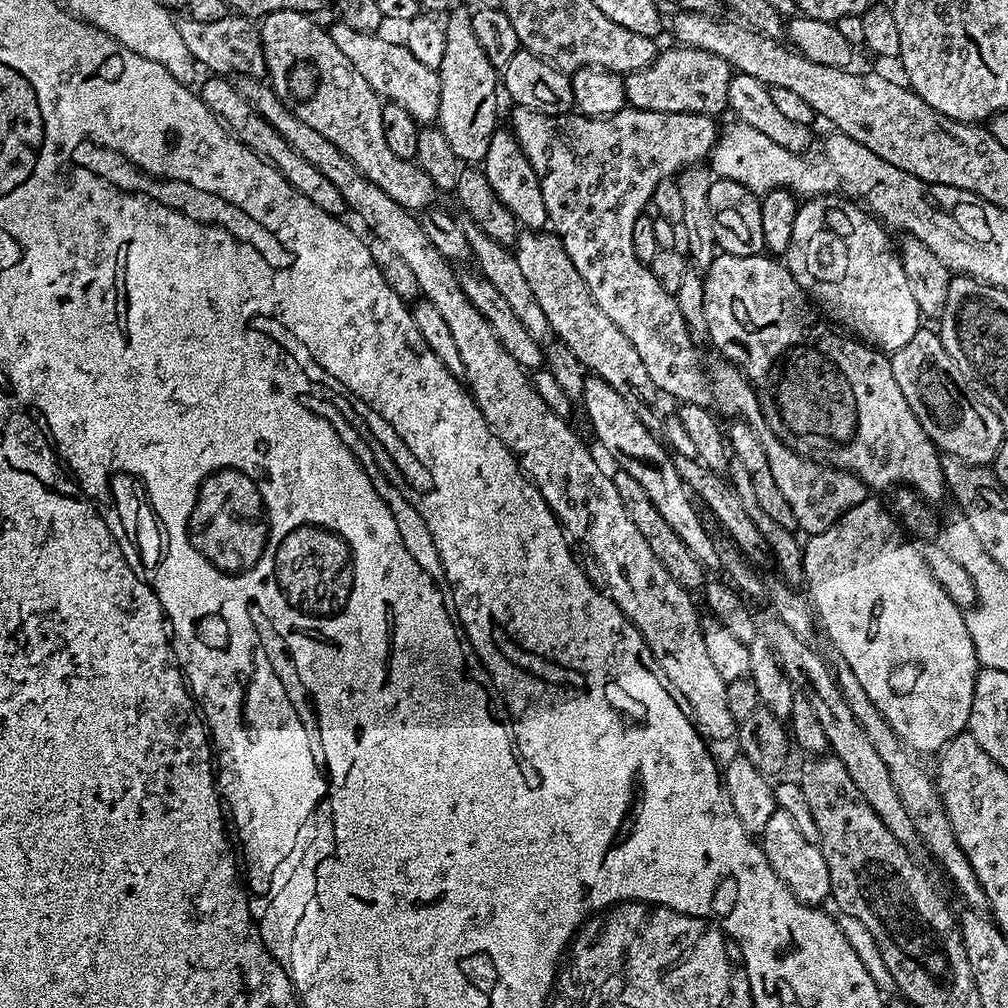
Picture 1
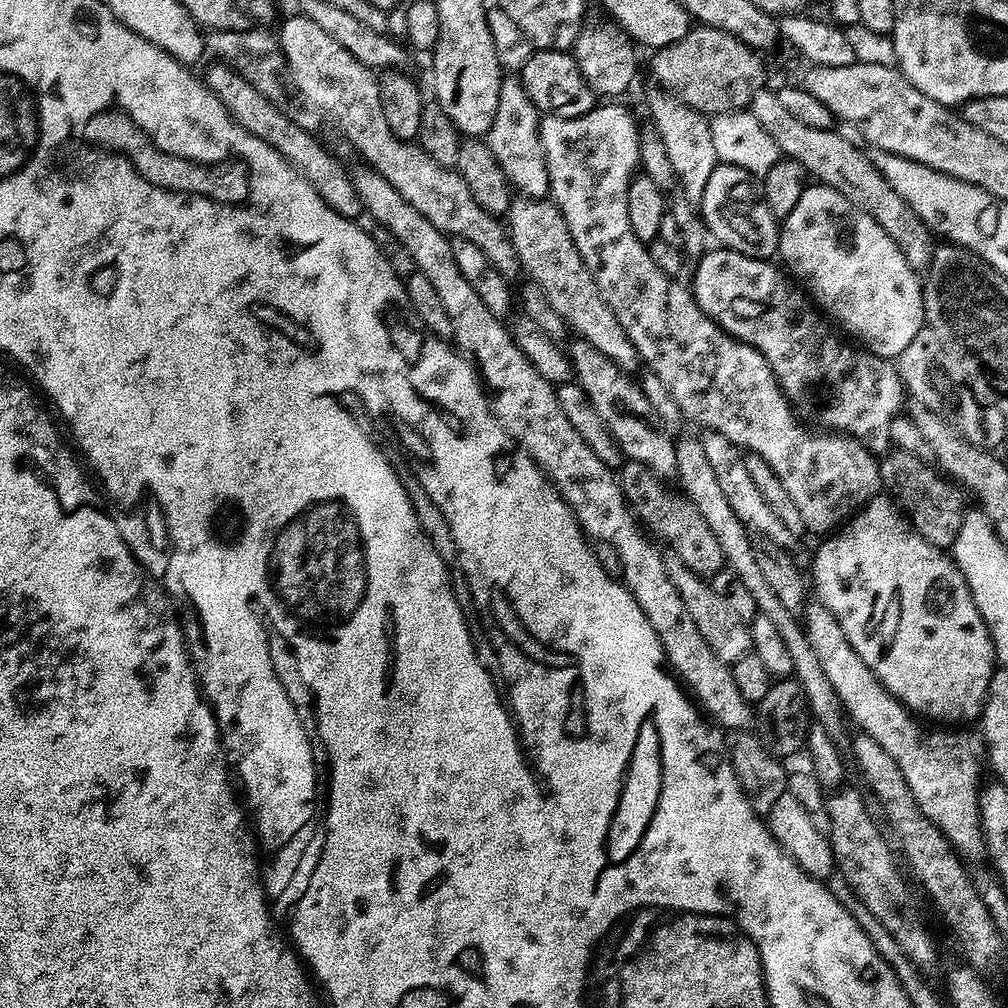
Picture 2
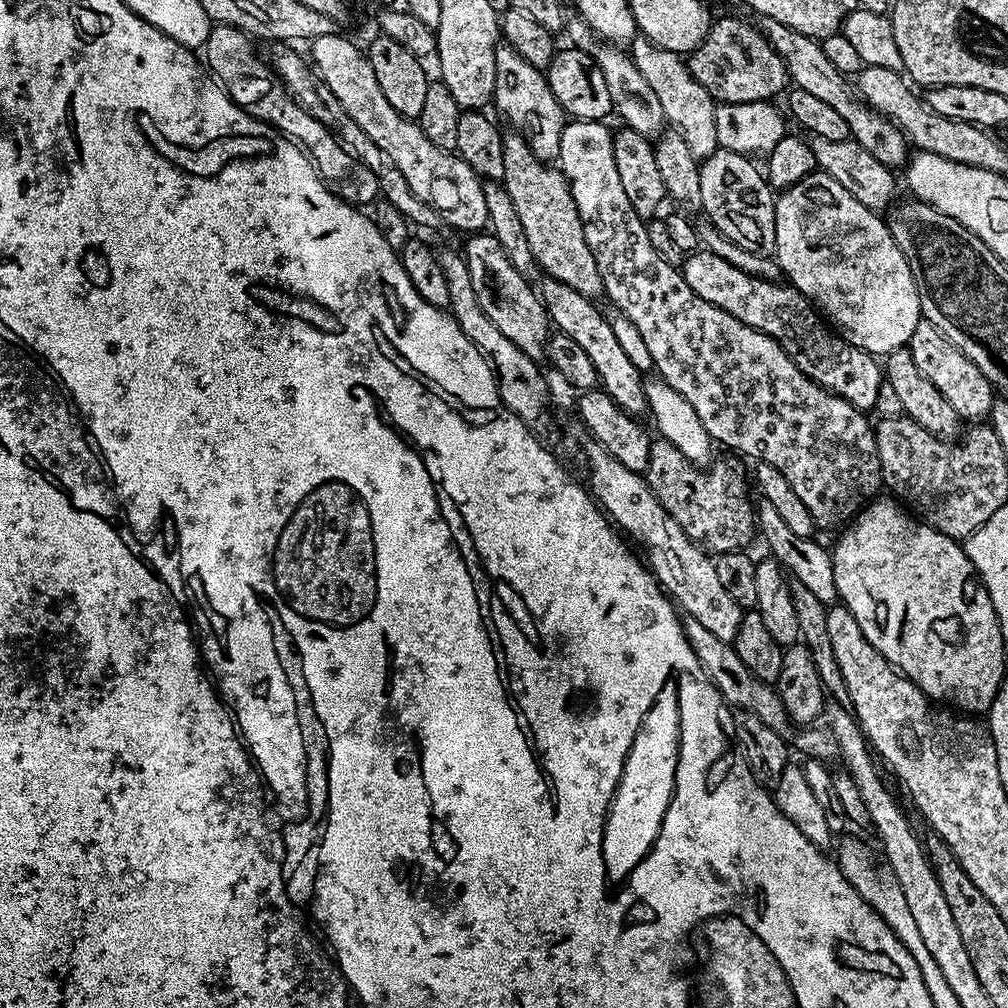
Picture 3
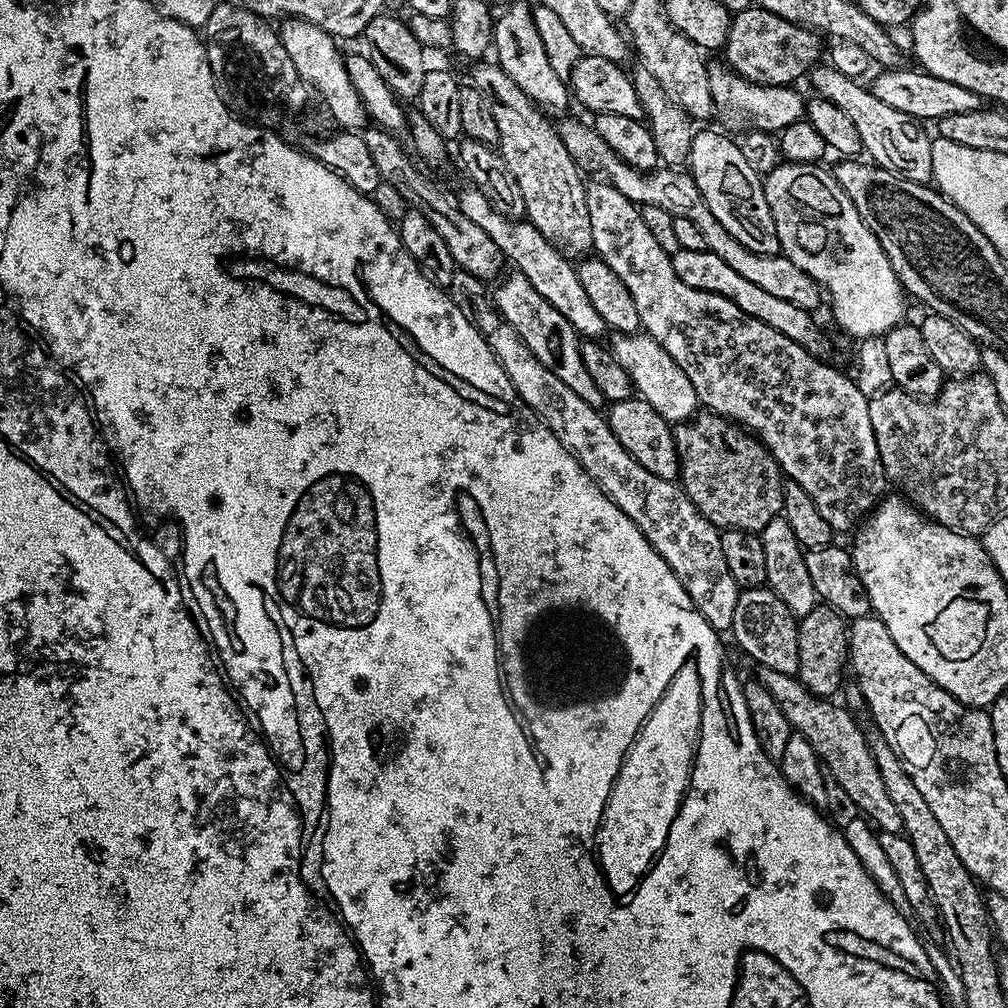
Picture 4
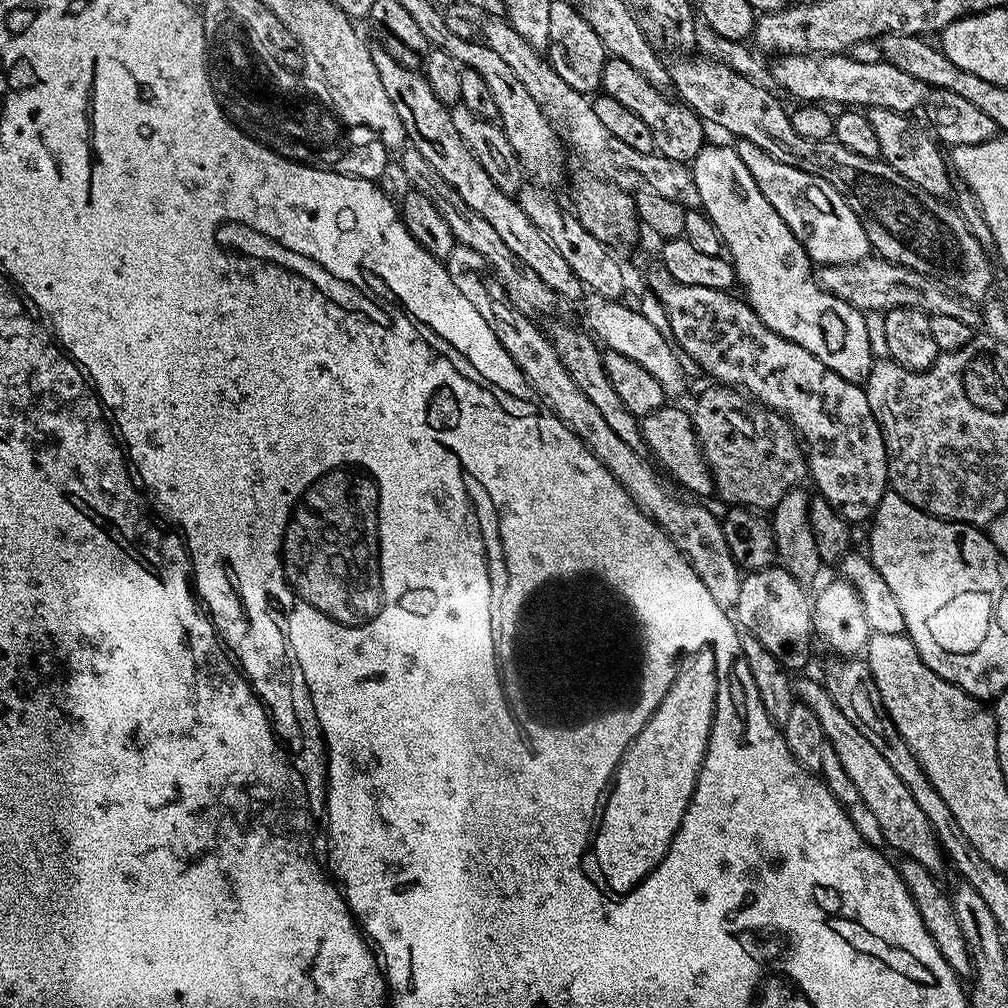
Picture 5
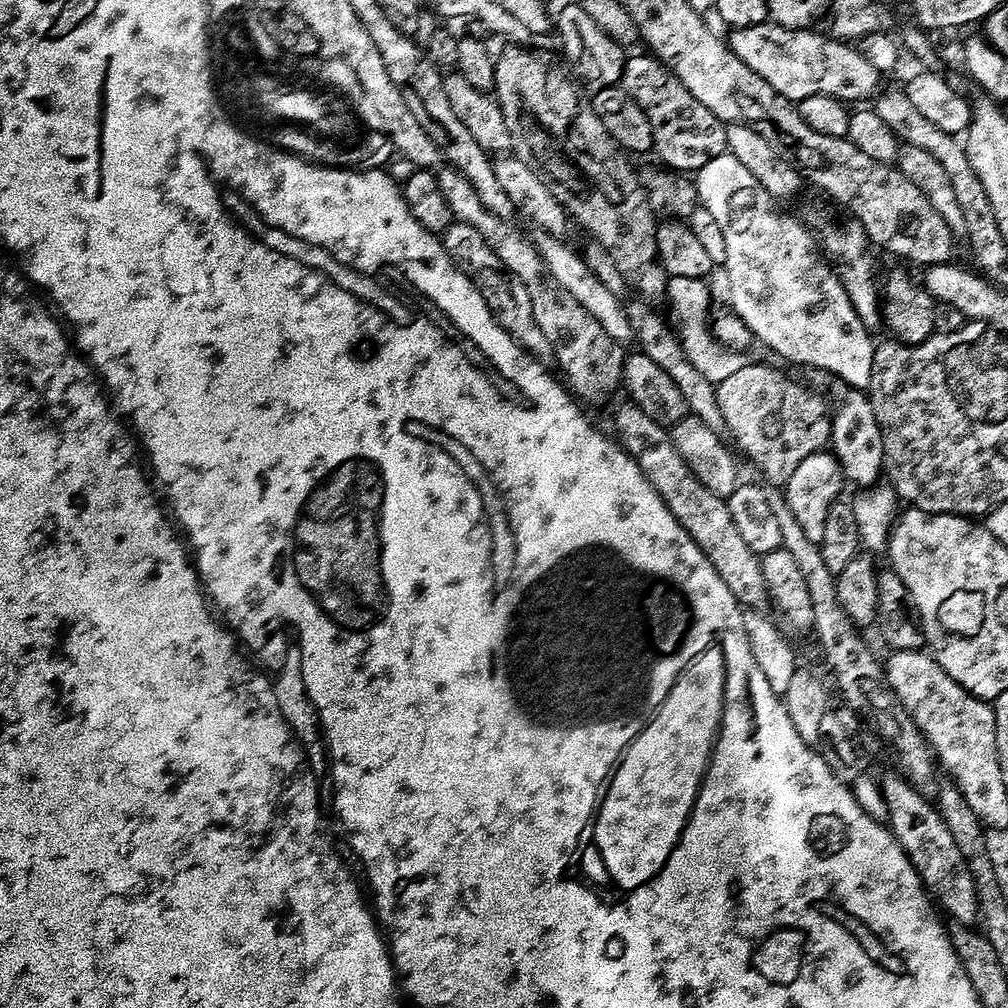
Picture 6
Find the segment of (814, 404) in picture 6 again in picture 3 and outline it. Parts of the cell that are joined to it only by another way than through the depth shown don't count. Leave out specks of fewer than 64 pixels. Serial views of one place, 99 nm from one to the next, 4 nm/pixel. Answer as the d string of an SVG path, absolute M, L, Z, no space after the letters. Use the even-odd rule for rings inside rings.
M652 440L646 479L652 492L662 502L666 514L701 548L712 554L747 549L752 535L757 535L757 509L744 493L744 480L732 468L718 462L704 471L683 456L671 442ZM712 470L712 472L710 472Z

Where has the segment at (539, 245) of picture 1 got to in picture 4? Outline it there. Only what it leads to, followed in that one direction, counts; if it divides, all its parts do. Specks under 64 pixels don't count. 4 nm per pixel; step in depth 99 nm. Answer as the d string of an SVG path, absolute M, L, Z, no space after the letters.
M484 63L471 65L471 83L484 95L486 102L490 102L500 135L498 151L522 190L528 223L565 253L589 251L592 248L590 206L586 180L580 177L580 165L570 158L559 131L548 121L551 119L514 86L499 64Z

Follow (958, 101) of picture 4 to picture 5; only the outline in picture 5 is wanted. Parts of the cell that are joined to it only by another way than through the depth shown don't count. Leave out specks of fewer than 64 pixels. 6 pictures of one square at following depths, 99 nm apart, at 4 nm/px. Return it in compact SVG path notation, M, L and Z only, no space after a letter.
M793 54L780 56L777 61L772 68L773 78L786 91L797 96L797 101L800 102L844 104L840 106L859 106L864 110L889 108L895 112L912 114L915 113L915 108L920 108L923 104L925 107L930 96L927 84L918 82L918 78L898 70L898 66L884 63L883 59L878 62L854 62L850 54Z

